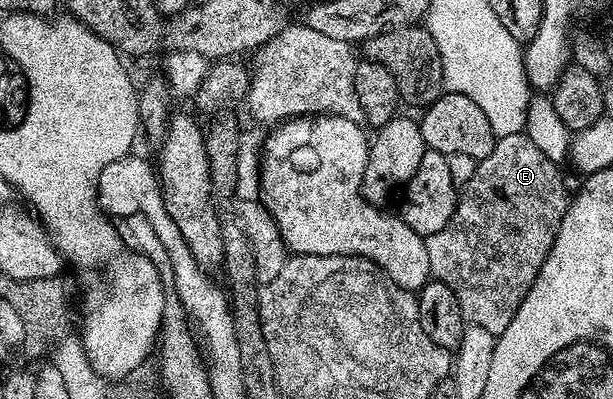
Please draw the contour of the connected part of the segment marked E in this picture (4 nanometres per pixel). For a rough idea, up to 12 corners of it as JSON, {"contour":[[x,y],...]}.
{"contour":[[498,138],[425,235],[456,294],[528,296],[570,206],[559,163]]}

